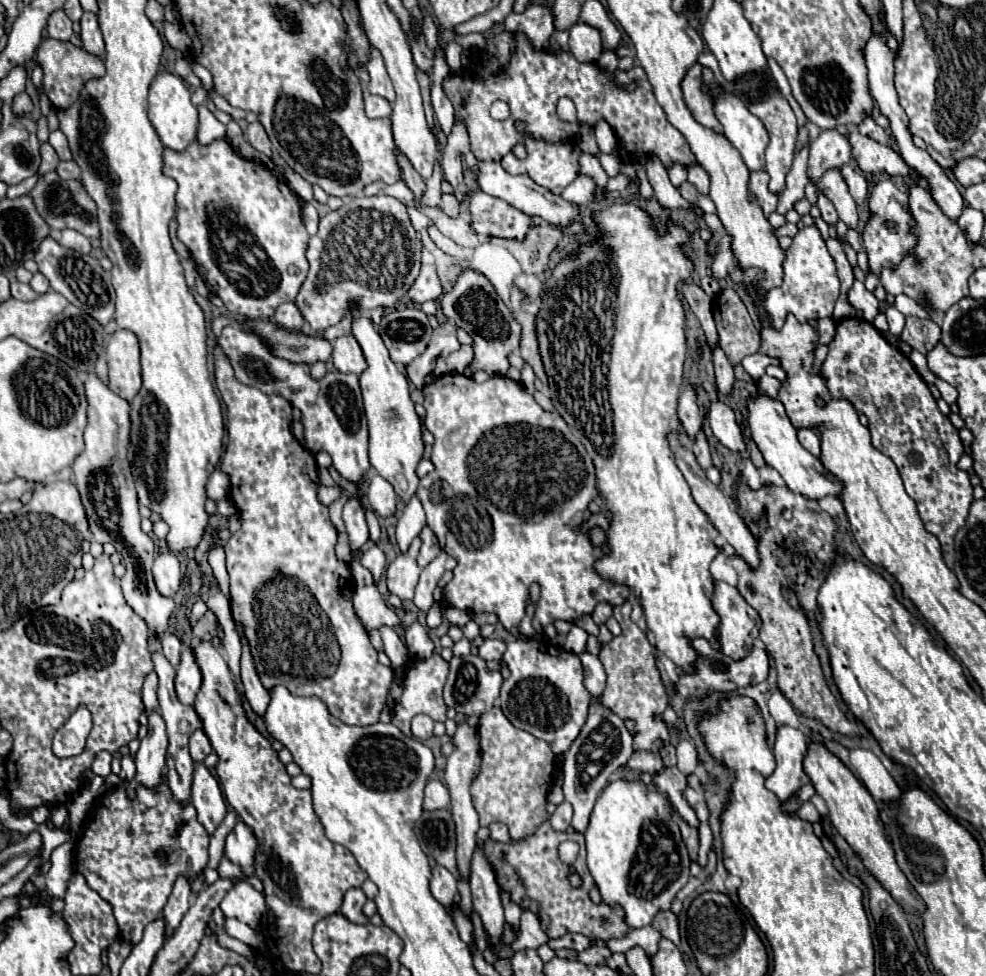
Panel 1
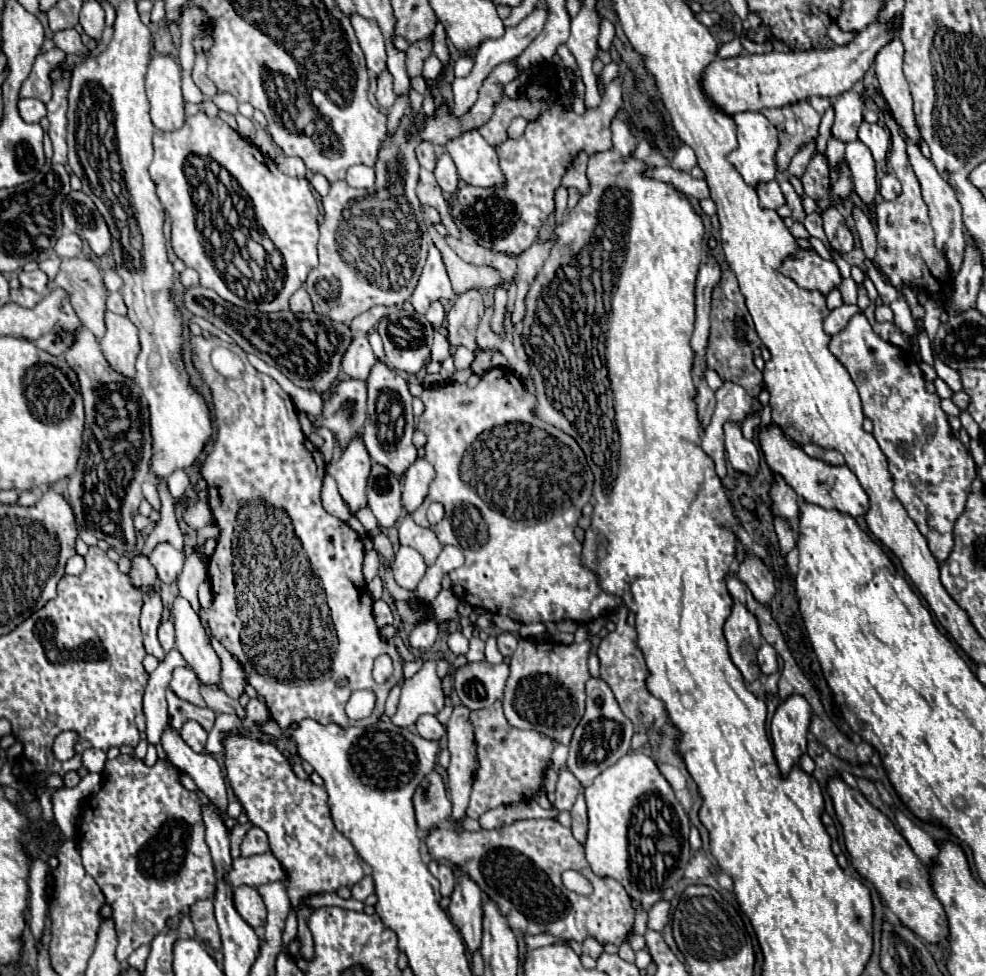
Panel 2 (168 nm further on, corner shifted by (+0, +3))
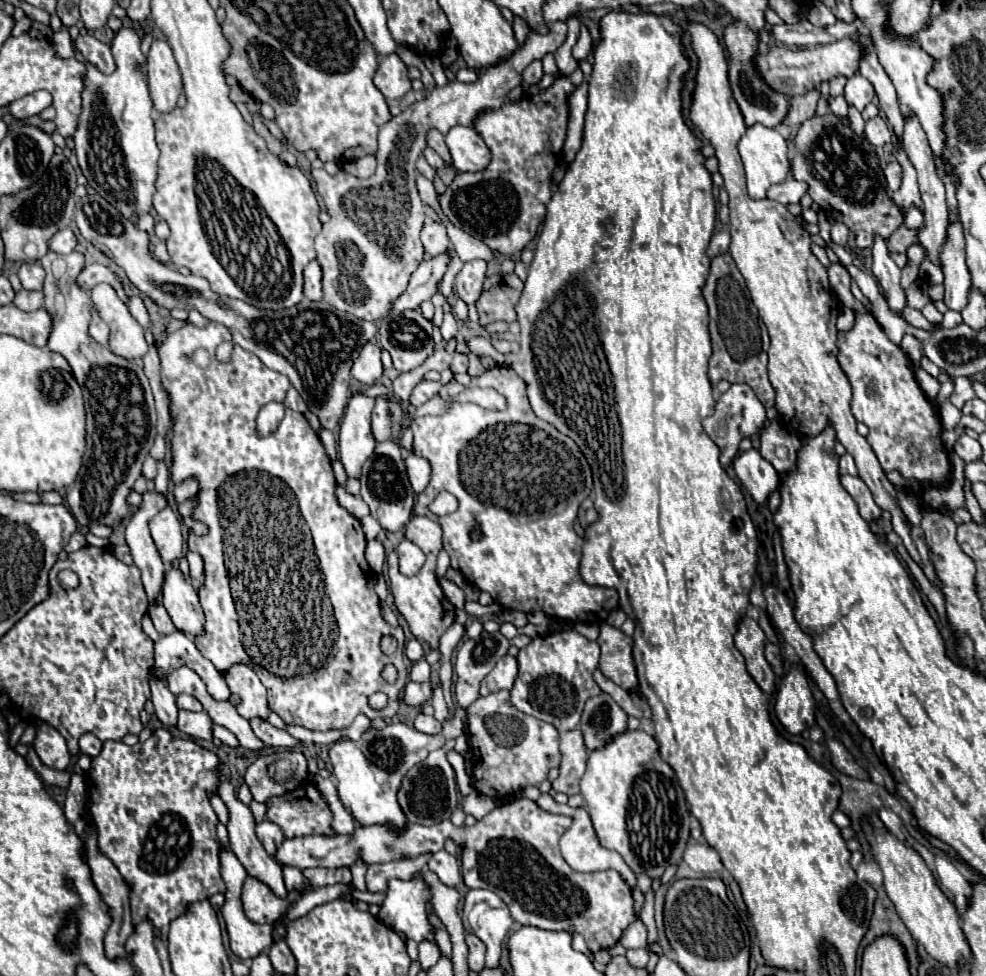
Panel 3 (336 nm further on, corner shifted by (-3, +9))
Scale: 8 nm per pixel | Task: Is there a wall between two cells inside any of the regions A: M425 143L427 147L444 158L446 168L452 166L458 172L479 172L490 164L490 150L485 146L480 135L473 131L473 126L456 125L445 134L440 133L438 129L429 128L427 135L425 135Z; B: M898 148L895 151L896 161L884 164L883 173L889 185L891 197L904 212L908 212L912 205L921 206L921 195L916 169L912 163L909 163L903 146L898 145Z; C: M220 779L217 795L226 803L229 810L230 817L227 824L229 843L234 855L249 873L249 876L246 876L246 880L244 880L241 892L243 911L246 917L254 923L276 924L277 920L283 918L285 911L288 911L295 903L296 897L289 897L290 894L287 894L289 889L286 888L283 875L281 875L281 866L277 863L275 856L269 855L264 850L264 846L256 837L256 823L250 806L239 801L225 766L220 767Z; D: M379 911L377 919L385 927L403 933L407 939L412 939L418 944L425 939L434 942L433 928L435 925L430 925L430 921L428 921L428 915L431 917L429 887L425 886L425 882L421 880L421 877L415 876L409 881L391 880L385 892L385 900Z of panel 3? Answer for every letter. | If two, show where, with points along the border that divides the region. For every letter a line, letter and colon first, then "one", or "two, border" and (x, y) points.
A: two, border (445, 134), (443, 141), (448, 149), (451, 165)
B: two, border (897, 159), (901, 169), (901, 179), (899, 186), (891, 191)
C: two, border (249, 876), (255, 876), (262, 880), (278, 895), (283, 896), (286, 894)
D: one

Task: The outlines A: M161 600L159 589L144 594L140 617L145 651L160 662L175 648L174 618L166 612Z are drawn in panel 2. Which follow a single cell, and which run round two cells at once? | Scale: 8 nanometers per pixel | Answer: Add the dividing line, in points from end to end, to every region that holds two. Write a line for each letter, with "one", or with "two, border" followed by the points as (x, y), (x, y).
A: two, border (165, 611), (161, 616), (161, 622), (157, 630), (157, 640), (165, 653)

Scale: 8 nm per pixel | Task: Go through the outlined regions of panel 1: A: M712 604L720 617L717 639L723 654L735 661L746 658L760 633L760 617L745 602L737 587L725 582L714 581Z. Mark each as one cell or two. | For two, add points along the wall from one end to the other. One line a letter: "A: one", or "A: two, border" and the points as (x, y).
A: one

